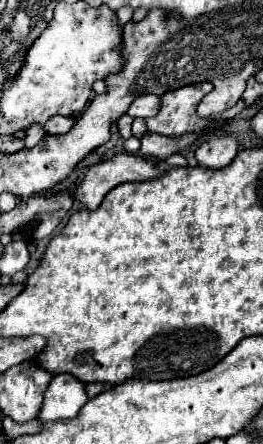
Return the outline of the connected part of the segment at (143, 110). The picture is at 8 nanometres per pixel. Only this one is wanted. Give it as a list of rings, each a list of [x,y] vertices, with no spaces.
[[[147,94],[147,96],[135,98],[135,102],[131,104],[127,114],[133,118],[151,118],[153,114],[157,114],[159,108],[161,108],[161,98]]]

